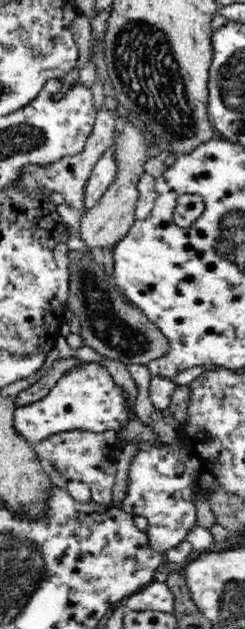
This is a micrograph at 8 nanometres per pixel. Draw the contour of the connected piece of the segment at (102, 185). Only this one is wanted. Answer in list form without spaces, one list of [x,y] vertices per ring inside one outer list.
[[[113,146],[108,148],[106,154],[98,158],[98,162],[93,166],[91,175],[87,180],[84,195],[84,209],[91,210],[98,204],[100,197],[113,184],[114,177],[117,176],[117,161],[114,155],[108,155],[113,150]]]

